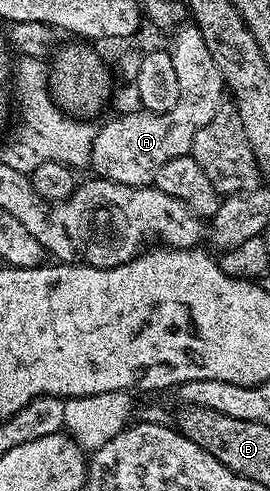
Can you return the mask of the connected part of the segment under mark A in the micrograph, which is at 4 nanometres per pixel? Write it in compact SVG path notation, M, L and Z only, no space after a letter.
M182 25L175 31L178 32L175 33L174 40L168 44L168 50L172 57L172 65L176 68L176 81L180 81L180 101L176 101L172 110L163 115L154 115L151 111L135 109L131 115L122 115L119 119L110 119L103 127L99 126L94 133L92 153L88 164L89 170L94 170L91 172L97 178L116 181L120 185L132 185L133 187L151 186L156 173L160 173L161 167L168 161L172 161L172 157L190 154L196 133L200 133L200 129L204 129L204 125L208 125L208 121L212 121L212 117L216 117L218 110L223 107L222 91L224 95L224 84L222 74L216 65L216 61L212 61L212 53L208 53L208 45L204 45L204 37L193 25Z

